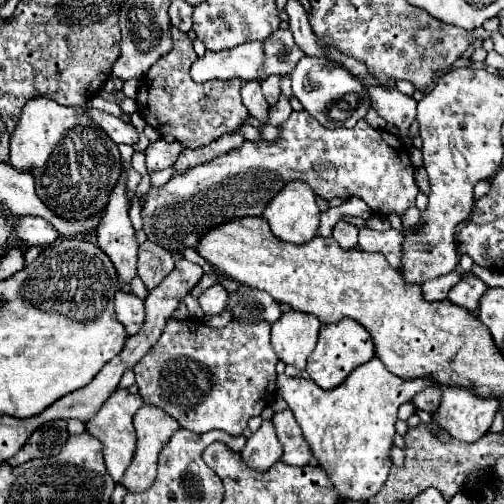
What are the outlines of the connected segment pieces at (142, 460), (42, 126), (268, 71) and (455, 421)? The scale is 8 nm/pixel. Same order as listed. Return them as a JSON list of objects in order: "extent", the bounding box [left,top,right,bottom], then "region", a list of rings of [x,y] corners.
[{"extent":[118,404,178,492],"region":[[[144,404],[134,416],[134,428],[136,428],[136,452],[134,452],[132,464],[128,466],[128,470],[124,472],[124,476],[120,478],[118,484],[122,484],[130,492],[144,492],[152,486],[152,482],[156,478],[158,454],[164,448],[164,444],[170,440],[170,436],[178,430],[178,422],[174,422],[174,418],[166,416],[162,410],[158,410],[150,404]]]},{"extent":[10,98,122,218],"region":[[[50,98],[26,102],[10,140],[10,164],[36,178],[42,202],[62,218],[90,218],[108,204],[122,174],[116,142],[78,106],[62,106]]]},{"extent":[258,30,304,80],"region":[[[276,30],[264,42],[264,64],[258,80],[266,80],[272,74],[290,74],[302,56],[304,54],[298,50],[290,30]]]},{"extent":[436,388,498,442],"region":[[[444,388],[436,410],[436,422],[456,440],[476,442],[482,438],[498,410],[498,400],[478,398],[470,388]]]}]

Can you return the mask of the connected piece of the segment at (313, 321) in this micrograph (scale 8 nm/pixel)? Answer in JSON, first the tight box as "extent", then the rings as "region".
{"extent":[272,312,320,370],"region":[[[286,312],[278,322],[272,324],[272,348],[284,364],[304,370],[306,358],[316,346],[320,320],[304,312]]]}

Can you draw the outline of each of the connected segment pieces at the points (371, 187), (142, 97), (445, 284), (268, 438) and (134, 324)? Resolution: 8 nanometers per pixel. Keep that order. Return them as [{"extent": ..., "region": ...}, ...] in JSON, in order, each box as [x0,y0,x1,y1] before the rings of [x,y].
[{"extent":[142,110,418,254],"region":[[[306,110],[292,112],[288,122],[282,122],[278,126],[280,136],[274,142],[242,142],[238,148],[216,156],[210,162],[198,164],[182,174],[174,174],[162,188],[150,188],[146,194],[142,194],[142,230],[146,232],[146,238],[172,254],[180,254],[184,248],[198,246],[200,238],[226,222],[232,222],[236,218],[244,216],[262,216],[268,202],[284,188],[290,180],[302,180],[306,182],[316,196],[324,200],[332,200],[336,196],[358,196],[362,198],[374,214],[388,216],[398,214],[402,216],[408,208],[414,206],[418,186],[414,182],[414,166],[408,156],[408,148],[404,142],[390,134],[388,130],[374,130],[366,124],[362,118],[354,128],[338,128],[338,130],[322,130]]]},{"extent":[136,26,248,148],"region":[[[172,26],[172,40],[174,40],[172,52],[162,56],[140,80],[142,86],[136,98],[138,112],[162,136],[172,134],[186,148],[202,148],[218,140],[220,136],[234,132],[248,118],[248,110],[240,102],[242,80],[232,78],[224,82],[210,80],[206,84],[196,84],[190,78],[190,66],[198,56],[192,48],[188,34]]]},{"extent":[422,270,460,302],"region":[[[452,270],[450,274],[444,274],[440,278],[434,278],[430,282],[424,282],[422,284],[422,294],[428,302],[434,302],[434,300],[446,300],[448,292],[452,286],[456,286],[460,282],[460,272]]]},{"extent":[240,420,282,472],"region":[[[270,420],[262,422],[258,432],[254,432],[246,446],[240,450],[242,460],[258,472],[266,472],[274,462],[282,456],[282,446],[278,446],[278,438],[274,438],[274,426]]]},{"extent":[114,290,144,336],"region":[[[118,290],[114,296],[114,310],[116,310],[118,322],[126,328],[128,336],[134,336],[142,328],[142,324],[144,324],[144,302],[138,296]]]}]

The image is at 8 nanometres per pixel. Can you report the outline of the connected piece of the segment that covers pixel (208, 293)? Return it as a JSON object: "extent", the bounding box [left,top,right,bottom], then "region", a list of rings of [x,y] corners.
{"extent":[198,284,228,316],"region":[[[214,284],[214,286],[210,286],[208,290],[202,292],[198,302],[200,302],[200,308],[204,310],[204,314],[212,316],[212,314],[220,314],[224,310],[226,298],[228,298],[226,288],[222,284]]]}

